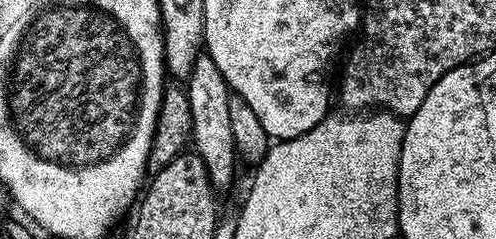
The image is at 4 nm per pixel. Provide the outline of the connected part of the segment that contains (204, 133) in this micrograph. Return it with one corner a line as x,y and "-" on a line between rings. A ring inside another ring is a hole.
203,51
198,56
196,63
192,63
192,71
184,78
184,88
188,107
192,111
192,138
193,152
204,163
210,185
215,191
222,191
230,185
230,172
236,162
234,136
232,135
232,122
228,112
228,99
232,95
229,83
220,75
220,67
212,63
209,53

